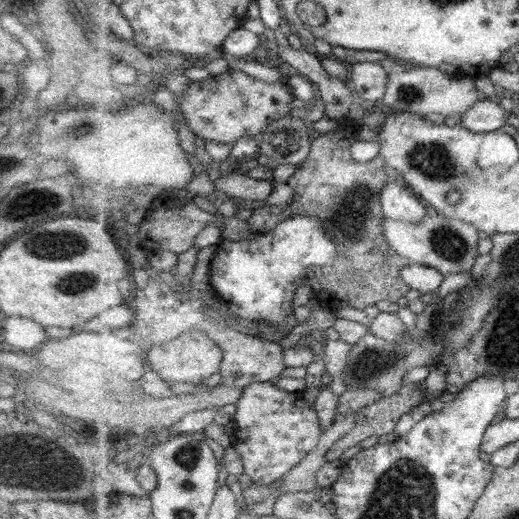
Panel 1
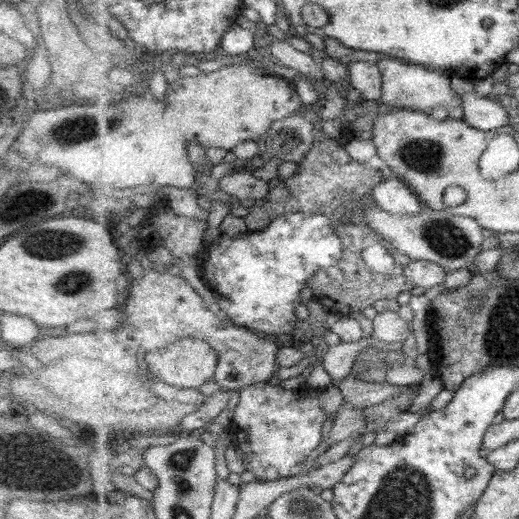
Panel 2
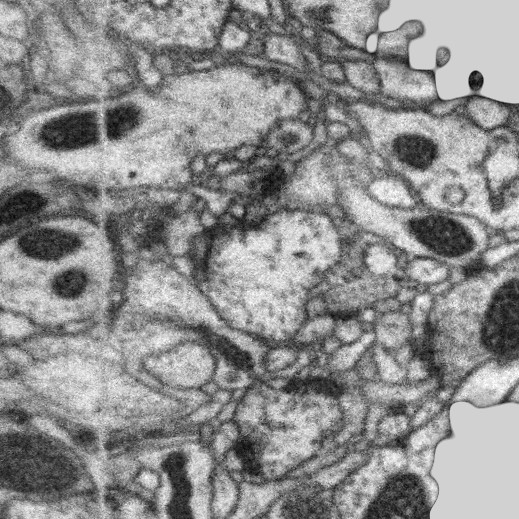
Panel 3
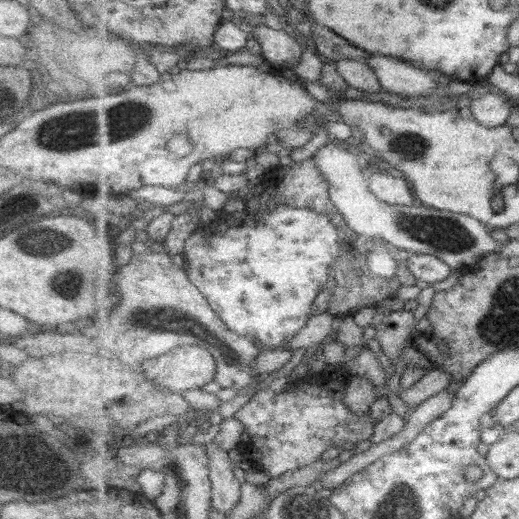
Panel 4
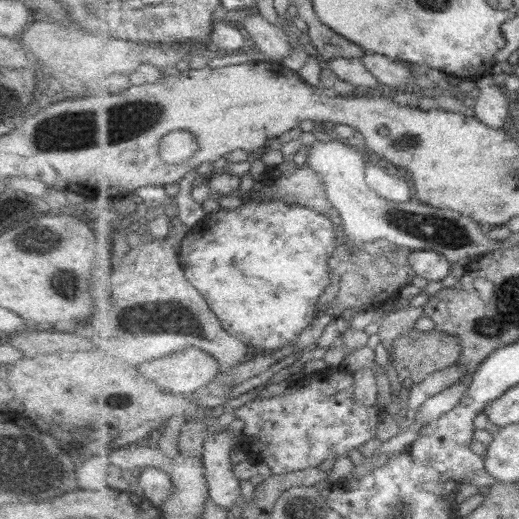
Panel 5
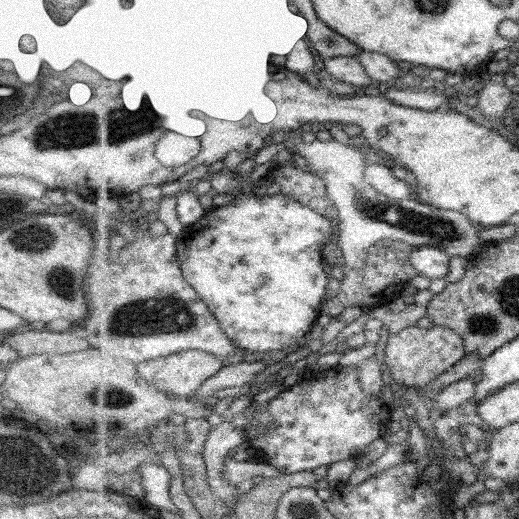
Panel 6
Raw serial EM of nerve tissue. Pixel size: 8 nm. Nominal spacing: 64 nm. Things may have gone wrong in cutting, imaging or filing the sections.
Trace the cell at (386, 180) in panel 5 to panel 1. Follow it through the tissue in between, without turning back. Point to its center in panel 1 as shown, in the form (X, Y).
(398, 204)

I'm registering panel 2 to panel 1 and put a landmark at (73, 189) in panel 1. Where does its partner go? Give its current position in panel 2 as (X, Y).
(73, 189)

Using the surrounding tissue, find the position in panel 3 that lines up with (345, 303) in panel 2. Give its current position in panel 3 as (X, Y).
(345, 303)

